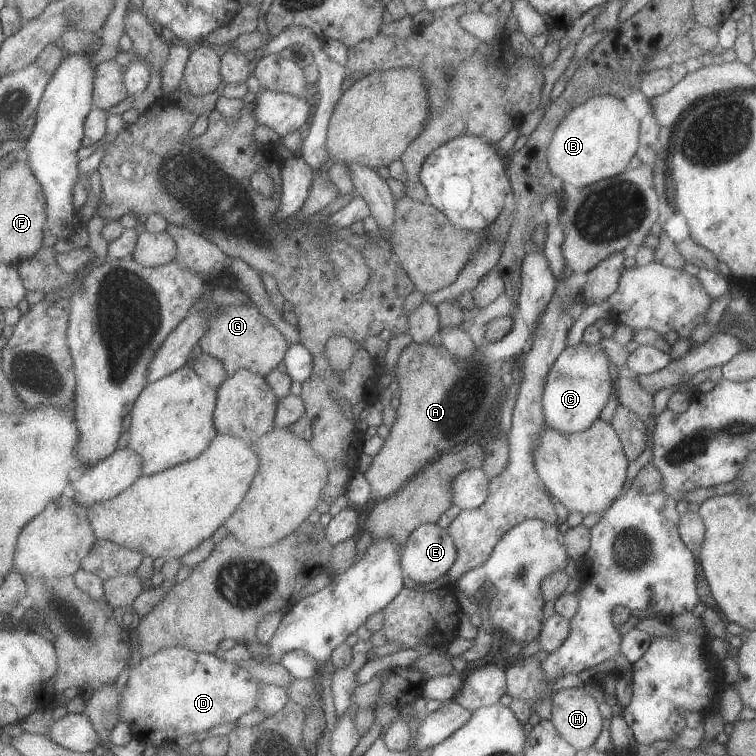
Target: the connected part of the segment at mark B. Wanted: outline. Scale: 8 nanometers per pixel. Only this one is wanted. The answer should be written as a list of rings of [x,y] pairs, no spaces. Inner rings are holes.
[[[641,90],[623,99],[614,95],[595,96],[574,108],[562,119],[548,147],[547,163],[558,184],[568,182],[581,189],[629,169],[628,164],[639,147],[640,121],[650,112],[654,113],[651,99]]]

